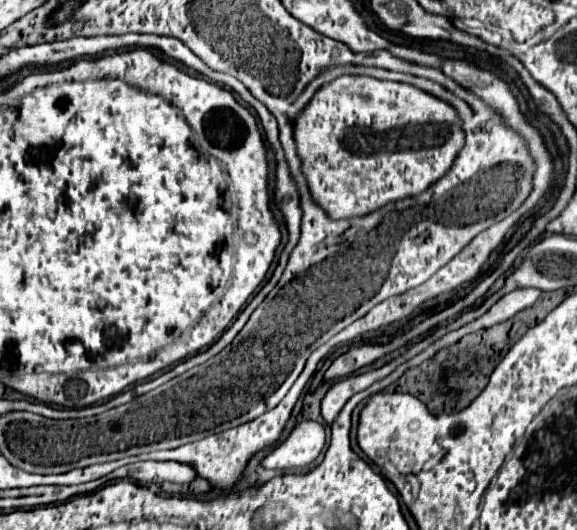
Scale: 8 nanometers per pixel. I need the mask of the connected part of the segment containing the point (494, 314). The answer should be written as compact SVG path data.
M519 289L519 291L507 293L503 299L499 299L499 303L495 303L495 307L491 307L491 311L487 311L479 319L471 321L469 325L461 327L459 331L451 331L451 335L445 335L443 339L439 339L439 343L435 343L435 347L437 349L451 347L451 345L459 343L459 339L469 335L469 333L475 333L475 331L481 331L481 329L489 329L495 323L501 323L501 321L507 321L507 319L515 317L519 311L531 307L541 297L541 293L543 291L539 291L539 289Z

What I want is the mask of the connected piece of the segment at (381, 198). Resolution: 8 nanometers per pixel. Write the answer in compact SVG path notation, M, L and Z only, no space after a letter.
M341 75L335 81L321 85L313 99L299 111L293 125L293 137L311 199L329 219L363 217L391 201L421 195L447 175L465 145L461 119L447 101L415 85L381 81L367 75Z

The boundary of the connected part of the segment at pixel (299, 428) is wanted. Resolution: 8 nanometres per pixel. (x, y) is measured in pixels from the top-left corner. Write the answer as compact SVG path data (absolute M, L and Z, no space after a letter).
M301 421L295 425L291 435L263 459L261 465L265 469L277 469L283 473L299 471L311 465L323 447L325 447L323 425L315 421Z

